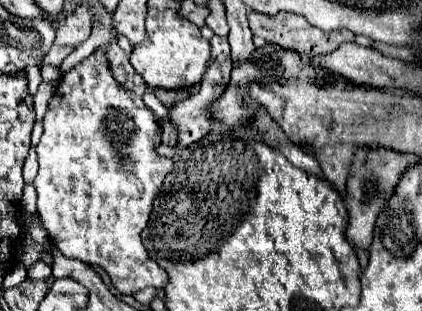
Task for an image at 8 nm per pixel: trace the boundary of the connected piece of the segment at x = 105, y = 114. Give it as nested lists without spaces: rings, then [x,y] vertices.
[[[97,49],[91,57],[87,57],[85,61],[77,63],[65,77],[63,81],[57,85],[55,89],[55,95],[51,97],[49,101],[49,107],[47,107],[47,113],[43,117],[43,135],[41,135],[41,141],[37,145],[37,155],[39,155],[39,173],[33,181],[35,189],[37,189],[37,215],[41,217],[41,223],[43,227],[47,229],[49,233],[49,241],[65,255],[65,257],[71,257],[71,259],[81,259],[85,261],[87,265],[99,265],[107,271],[107,275],[111,277],[113,285],[117,287],[119,293],[125,293],[125,295],[133,295],[135,291],[141,291],[145,287],[155,287],[155,289],[163,289],[165,287],[165,271],[149,257],[149,253],[145,251],[143,243],[141,243],[141,231],[143,227],[147,225],[149,221],[149,213],[151,213],[151,203],[153,199],[157,197],[157,193],[161,191],[161,185],[163,185],[163,179],[165,175],[173,169],[173,161],[167,159],[167,157],[159,157],[155,153],[155,147],[161,145],[161,127],[153,115],[151,109],[145,107],[145,103],[141,101],[141,97],[137,97],[135,93],[131,93],[129,89],[125,89],[121,83],[117,83],[109,71],[109,61],[107,57],[101,57],[101,49]]]

